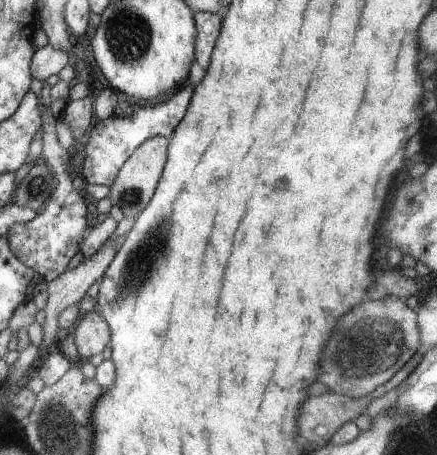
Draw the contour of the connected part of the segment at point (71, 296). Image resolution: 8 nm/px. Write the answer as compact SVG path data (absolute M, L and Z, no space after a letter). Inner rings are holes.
M111 238L100 248L100 251L93 255L90 259L85 259L77 266L74 270L66 270L61 276L58 276L52 281L48 281L48 293L49 298L45 311L45 321L42 324L43 338L39 348L45 349L40 350L41 355L44 353L50 353L55 347L57 348L58 336L60 336L60 316L61 313L70 306L77 304L87 294L87 290L91 288L94 282L99 281L104 275L105 270L111 264L117 249L120 246L121 240L112 240Z

